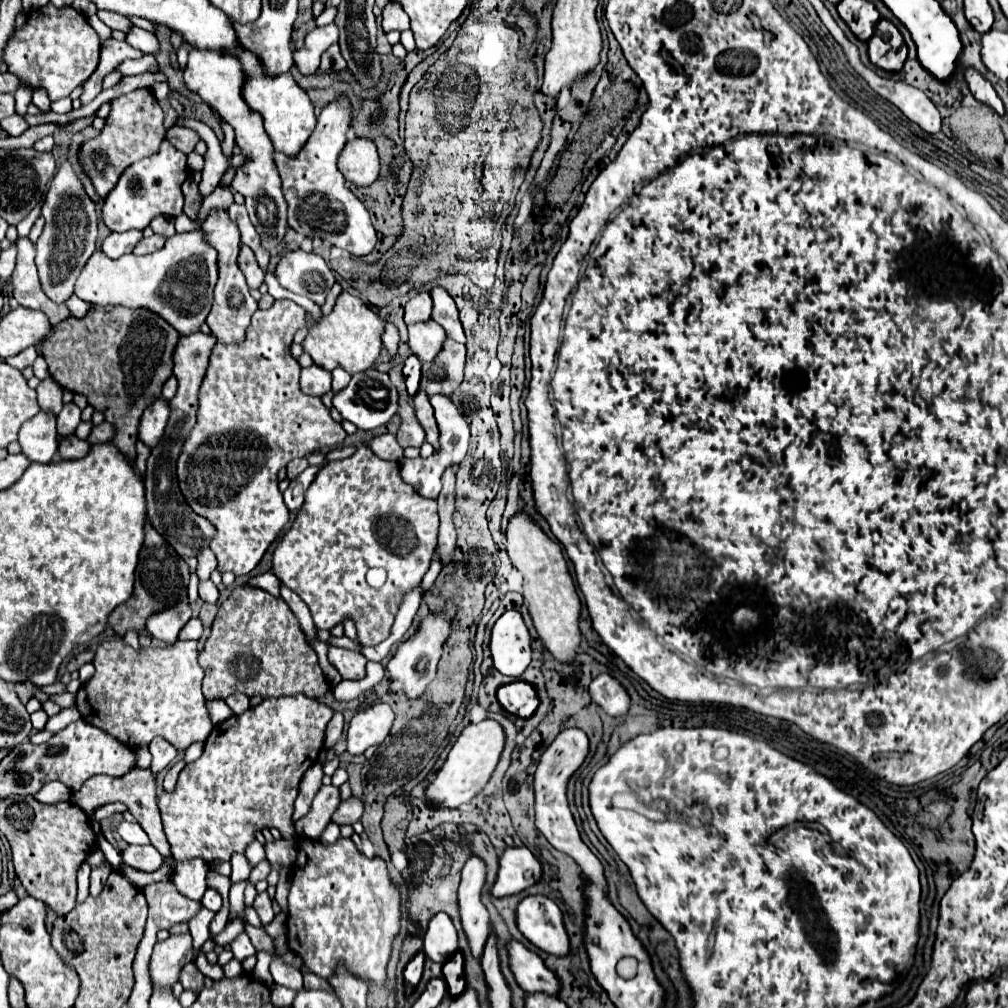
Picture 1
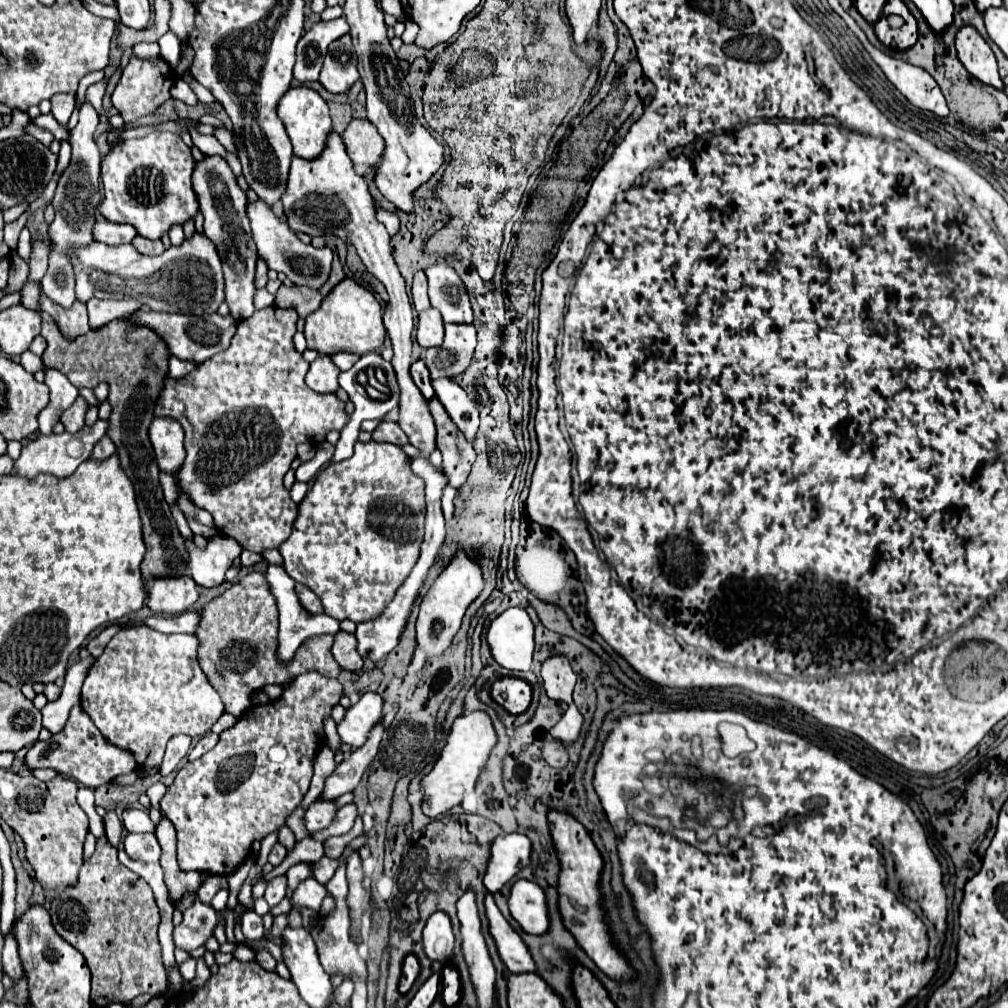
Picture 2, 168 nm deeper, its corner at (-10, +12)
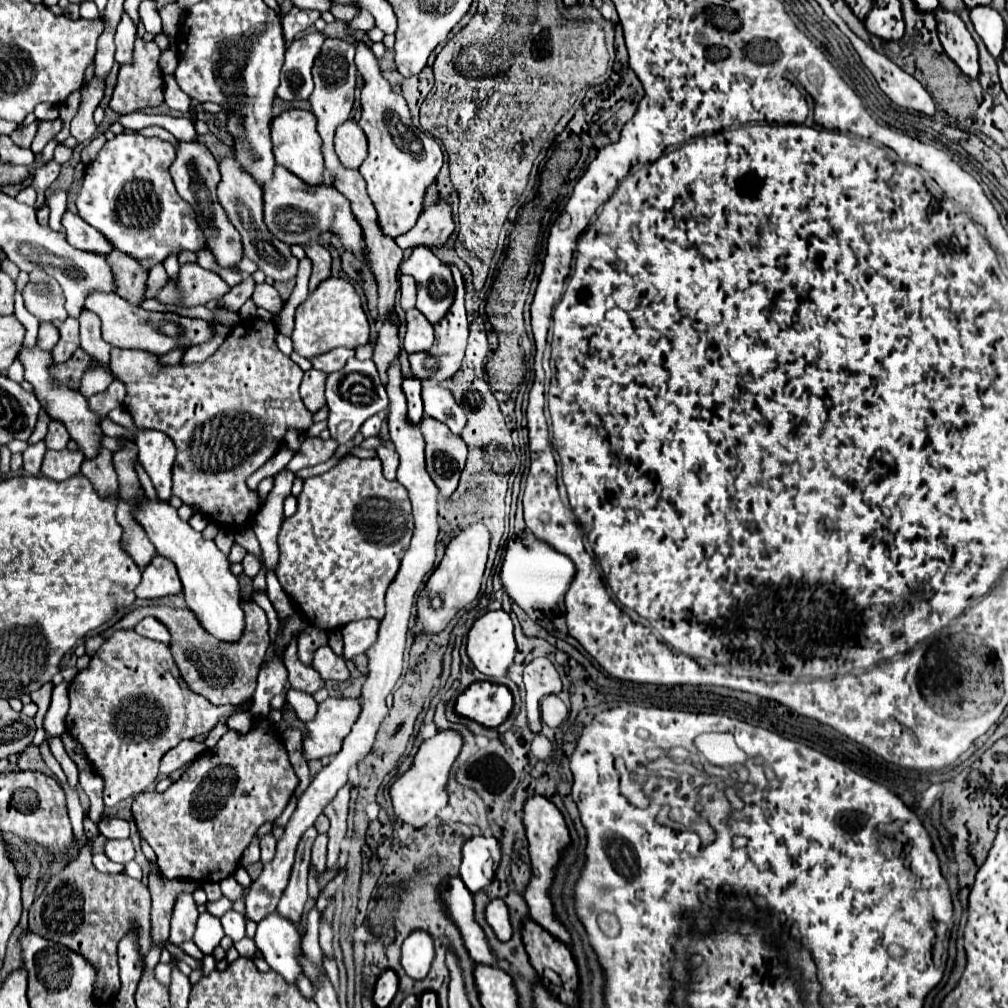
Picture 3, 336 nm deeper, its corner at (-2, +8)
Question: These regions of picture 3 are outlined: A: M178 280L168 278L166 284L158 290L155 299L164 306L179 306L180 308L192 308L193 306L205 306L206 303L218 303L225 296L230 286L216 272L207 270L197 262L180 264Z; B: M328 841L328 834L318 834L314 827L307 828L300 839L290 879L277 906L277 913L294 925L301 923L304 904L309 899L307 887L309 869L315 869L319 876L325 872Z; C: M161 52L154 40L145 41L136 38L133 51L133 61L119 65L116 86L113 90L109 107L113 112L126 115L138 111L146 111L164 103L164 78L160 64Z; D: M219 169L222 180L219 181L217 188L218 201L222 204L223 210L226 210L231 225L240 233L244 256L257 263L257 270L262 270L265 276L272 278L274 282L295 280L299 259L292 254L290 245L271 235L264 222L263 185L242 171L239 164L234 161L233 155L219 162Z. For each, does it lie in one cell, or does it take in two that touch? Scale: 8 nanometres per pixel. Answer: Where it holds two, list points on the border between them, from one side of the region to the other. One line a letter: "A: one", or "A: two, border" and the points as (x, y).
A: one
B: two, border (317, 833), (310, 850), (311, 867)
C: one
D: one

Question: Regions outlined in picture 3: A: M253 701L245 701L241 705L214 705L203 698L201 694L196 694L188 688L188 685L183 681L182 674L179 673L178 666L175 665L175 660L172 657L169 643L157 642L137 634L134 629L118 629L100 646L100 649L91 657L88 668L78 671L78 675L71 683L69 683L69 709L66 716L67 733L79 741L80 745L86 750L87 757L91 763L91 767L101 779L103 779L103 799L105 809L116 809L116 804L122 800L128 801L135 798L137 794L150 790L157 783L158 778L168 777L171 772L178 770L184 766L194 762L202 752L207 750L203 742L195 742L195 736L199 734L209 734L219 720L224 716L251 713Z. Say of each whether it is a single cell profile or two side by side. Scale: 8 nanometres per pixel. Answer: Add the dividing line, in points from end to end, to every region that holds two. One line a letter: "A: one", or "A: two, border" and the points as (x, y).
A: two, border (193, 739), (181, 739), (161, 756), (158, 765), (160, 777)

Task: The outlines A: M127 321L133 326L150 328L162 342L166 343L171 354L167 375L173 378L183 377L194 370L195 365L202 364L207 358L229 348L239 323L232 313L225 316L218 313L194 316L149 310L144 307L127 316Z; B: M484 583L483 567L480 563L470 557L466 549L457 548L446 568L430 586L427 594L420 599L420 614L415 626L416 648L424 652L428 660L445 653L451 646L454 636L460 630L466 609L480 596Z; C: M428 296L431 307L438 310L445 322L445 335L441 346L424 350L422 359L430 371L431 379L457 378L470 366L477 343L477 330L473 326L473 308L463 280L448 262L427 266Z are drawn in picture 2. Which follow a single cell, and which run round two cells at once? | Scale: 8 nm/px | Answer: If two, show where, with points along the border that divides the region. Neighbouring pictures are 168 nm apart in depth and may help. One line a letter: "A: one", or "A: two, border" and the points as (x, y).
A: two, border (171, 356), (174, 355), (180, 359), (190, 359), (195, 364)
B: one
C: two, border (445, 323), (459, 323), (472, 323)

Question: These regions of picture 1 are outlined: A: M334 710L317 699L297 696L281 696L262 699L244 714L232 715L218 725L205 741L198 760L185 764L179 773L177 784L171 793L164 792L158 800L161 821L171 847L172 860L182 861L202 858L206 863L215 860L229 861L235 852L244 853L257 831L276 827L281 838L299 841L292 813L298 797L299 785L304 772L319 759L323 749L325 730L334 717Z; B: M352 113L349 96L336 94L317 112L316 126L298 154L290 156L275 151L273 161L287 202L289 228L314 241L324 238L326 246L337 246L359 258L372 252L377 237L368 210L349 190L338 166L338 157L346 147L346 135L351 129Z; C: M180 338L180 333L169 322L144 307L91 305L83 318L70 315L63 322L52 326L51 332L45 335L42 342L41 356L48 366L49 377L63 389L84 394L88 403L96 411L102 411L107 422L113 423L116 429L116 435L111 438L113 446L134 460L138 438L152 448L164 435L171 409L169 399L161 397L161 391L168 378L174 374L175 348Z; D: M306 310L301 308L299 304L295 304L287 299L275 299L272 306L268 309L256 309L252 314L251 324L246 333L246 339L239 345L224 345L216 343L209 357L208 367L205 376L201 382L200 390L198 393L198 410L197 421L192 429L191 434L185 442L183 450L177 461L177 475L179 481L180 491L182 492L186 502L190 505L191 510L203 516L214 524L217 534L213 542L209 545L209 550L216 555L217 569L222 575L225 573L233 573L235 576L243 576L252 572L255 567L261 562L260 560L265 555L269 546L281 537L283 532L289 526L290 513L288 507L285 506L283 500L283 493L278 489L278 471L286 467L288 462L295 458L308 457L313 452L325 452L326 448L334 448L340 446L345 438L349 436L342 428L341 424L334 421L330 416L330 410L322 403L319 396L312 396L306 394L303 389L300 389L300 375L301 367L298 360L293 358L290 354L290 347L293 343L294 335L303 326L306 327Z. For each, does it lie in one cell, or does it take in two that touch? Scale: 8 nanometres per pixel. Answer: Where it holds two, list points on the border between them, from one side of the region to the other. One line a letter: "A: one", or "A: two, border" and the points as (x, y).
A: one
B: one
C: two, border (160, 397), (154, 399), (143, 410), (137, 426), (137, 435), (139, 437)
D: one

